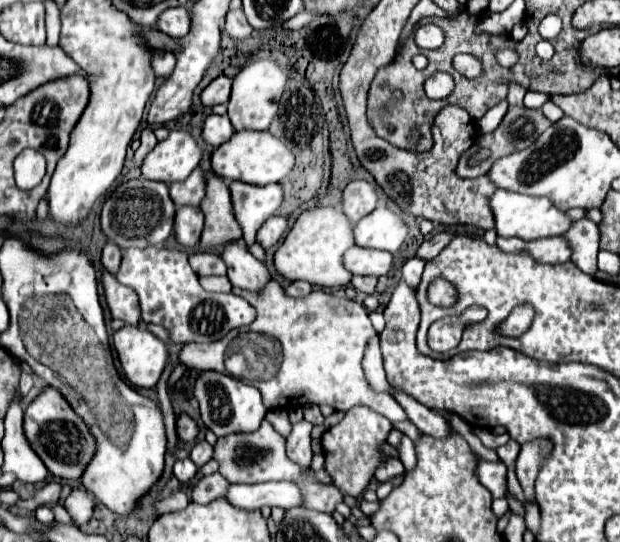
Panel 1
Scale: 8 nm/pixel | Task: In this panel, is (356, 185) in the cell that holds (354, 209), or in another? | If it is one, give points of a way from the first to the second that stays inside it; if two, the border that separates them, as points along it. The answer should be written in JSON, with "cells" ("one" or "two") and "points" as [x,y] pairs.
{"cells":"one","points":[[356,197]]}

